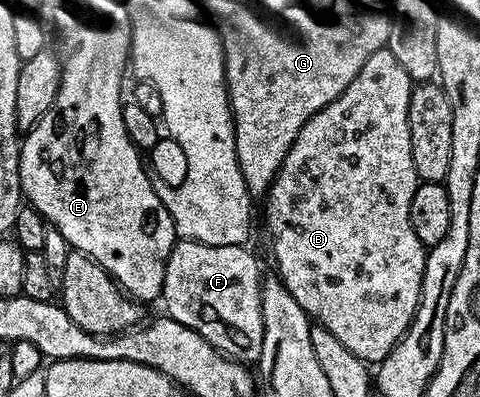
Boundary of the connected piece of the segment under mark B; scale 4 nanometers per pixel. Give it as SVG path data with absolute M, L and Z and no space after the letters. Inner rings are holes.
M389 48L376 50L364 66L360 66L360 74L345 88L331 104L324 106L296 134L296 142L288 150L272 186L267 190L264 203L266 203L266 232L270 235L270 252L274 255L276 275L282 284L300 302L311 321L317 322L321 327L328 329L356 358L366 361L367 365L377 366L379 362L400 342L400 338L408 330L412 318L416 314L416 306L420 298L420 282L424 278L424 262L426 261L427 245L416 238L416 230L412 230L410 211L412 210L412 194L416 194L420 183L416 174L416 166L412 162L412 142L410 141L410 127L408 126L408 102L412 81L408 74L404 74L404 66L396 62L395 56Z

